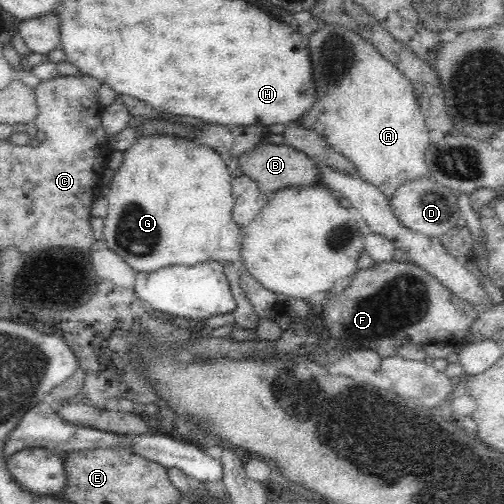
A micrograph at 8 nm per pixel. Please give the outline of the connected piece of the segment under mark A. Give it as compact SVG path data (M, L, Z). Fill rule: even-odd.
M322 24L310 38L310 56L312 56L312 78L316 84L316 102L308 110L301 123L317 132L346 161L356 167L357 174L371 185L377 186L389 199L394 198L396 190L406 181L424 177L431 178L424 153L431 143L428 127L420 110L414 87L396 67L394 67L369 40L363 39L357 32L340 25Z

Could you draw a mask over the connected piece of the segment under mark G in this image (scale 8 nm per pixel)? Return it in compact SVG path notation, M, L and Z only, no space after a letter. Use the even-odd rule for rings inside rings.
M160 134L142 135L133 145L128 147L128 150L123 151L123 163L116 170L112 183L109 186L109 194L105 196L108 200L108 209L106 217L101 220L105 224L103 228L103 241L106 242L106 246L112 252L116 253L120 259L124 260L136 272L149 273L166 268L167 266L194 266L195 264L208 261L221 263L224 261L236 262L236 260L241 258L240 250L242 248L243 228L234 222L231 215L234 205L232 179L226 163L212 147L202 145L198 141L194 141L194 139L187 140Z

